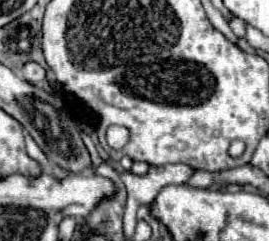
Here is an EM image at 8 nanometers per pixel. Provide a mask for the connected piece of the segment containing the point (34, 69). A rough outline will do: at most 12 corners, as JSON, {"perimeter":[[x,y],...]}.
{"perimeter":[[34,62],[20,70],[32,84],[46,80],[46,70]]}

